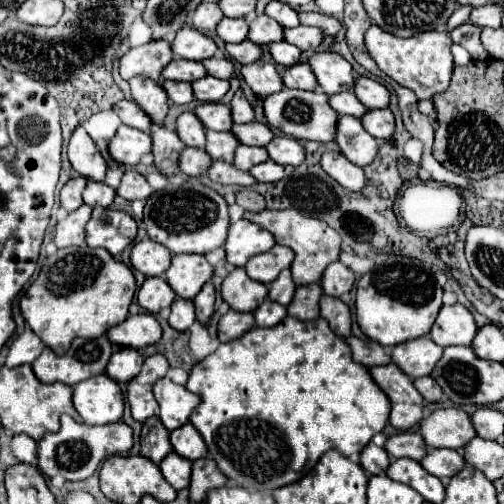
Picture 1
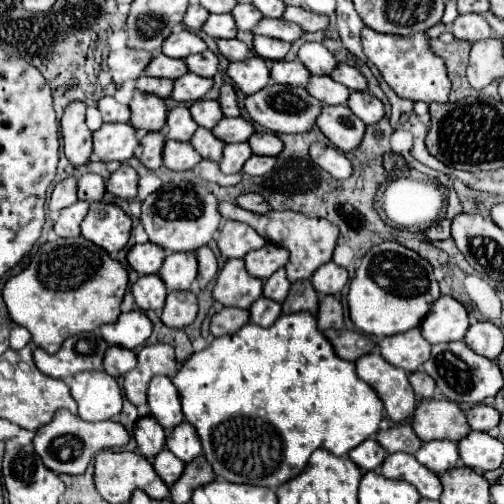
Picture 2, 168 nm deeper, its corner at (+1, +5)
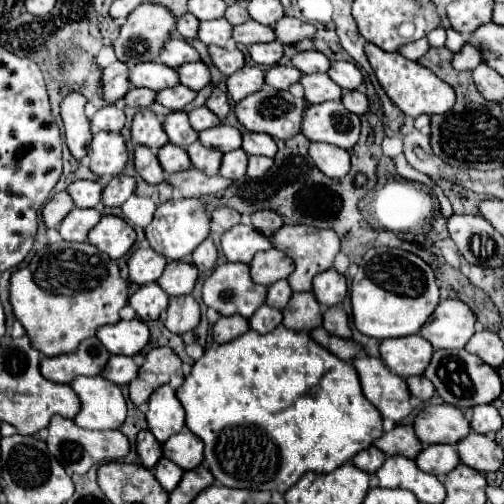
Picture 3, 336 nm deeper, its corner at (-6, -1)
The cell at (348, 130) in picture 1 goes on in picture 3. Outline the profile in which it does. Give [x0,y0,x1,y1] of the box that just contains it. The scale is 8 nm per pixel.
[303,102,361,150]

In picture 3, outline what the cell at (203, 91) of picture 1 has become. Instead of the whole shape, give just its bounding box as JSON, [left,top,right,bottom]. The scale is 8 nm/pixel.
[157,84,197,110]

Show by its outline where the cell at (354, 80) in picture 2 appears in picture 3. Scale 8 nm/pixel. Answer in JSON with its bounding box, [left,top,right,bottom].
[327,62,363,90]

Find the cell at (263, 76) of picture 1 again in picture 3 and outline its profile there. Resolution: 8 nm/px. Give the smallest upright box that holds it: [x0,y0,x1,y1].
[227,66,265,102]

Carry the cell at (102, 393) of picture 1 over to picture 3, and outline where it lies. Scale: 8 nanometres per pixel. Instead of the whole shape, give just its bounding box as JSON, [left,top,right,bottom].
[71,376,127,430]

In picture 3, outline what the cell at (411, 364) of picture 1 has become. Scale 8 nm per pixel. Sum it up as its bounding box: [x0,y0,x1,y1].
[379,334,433,378]

